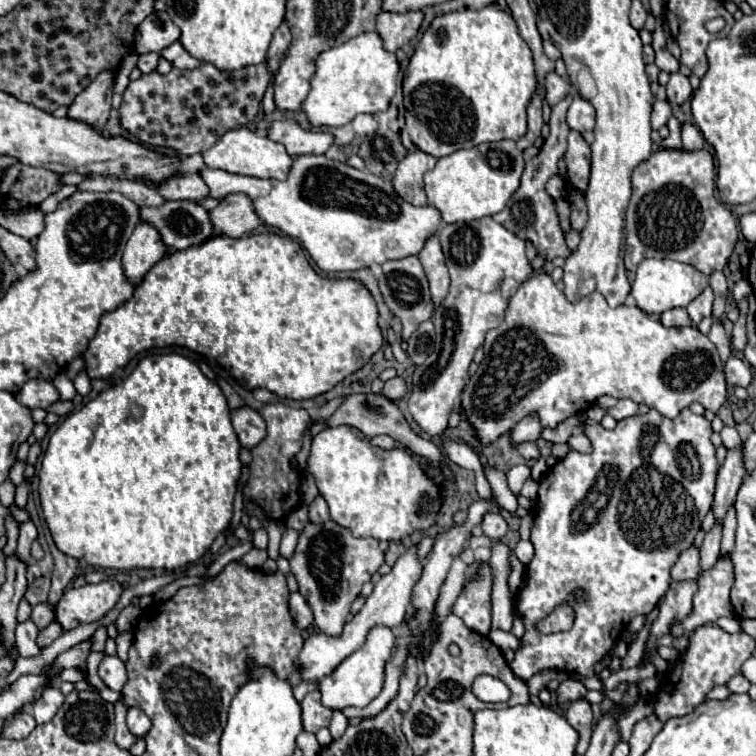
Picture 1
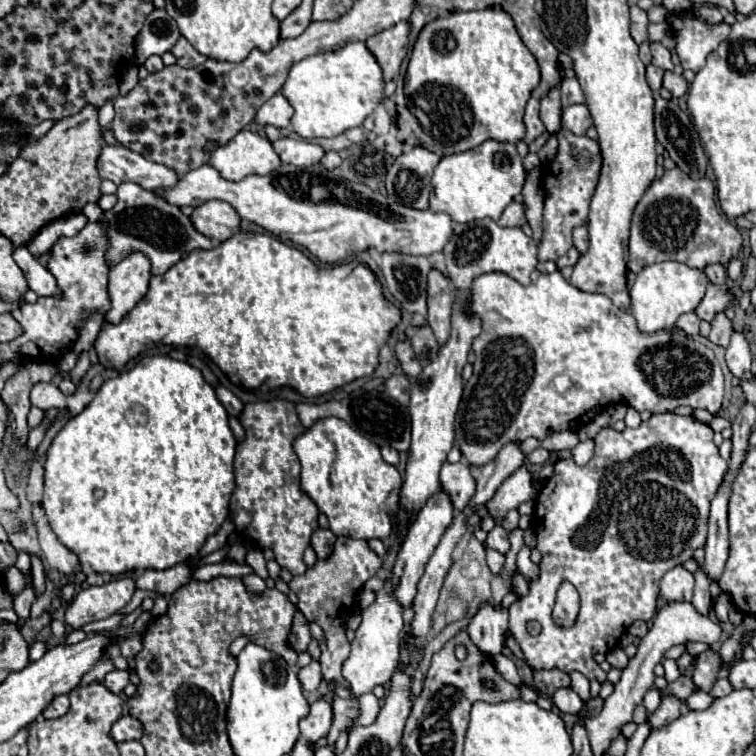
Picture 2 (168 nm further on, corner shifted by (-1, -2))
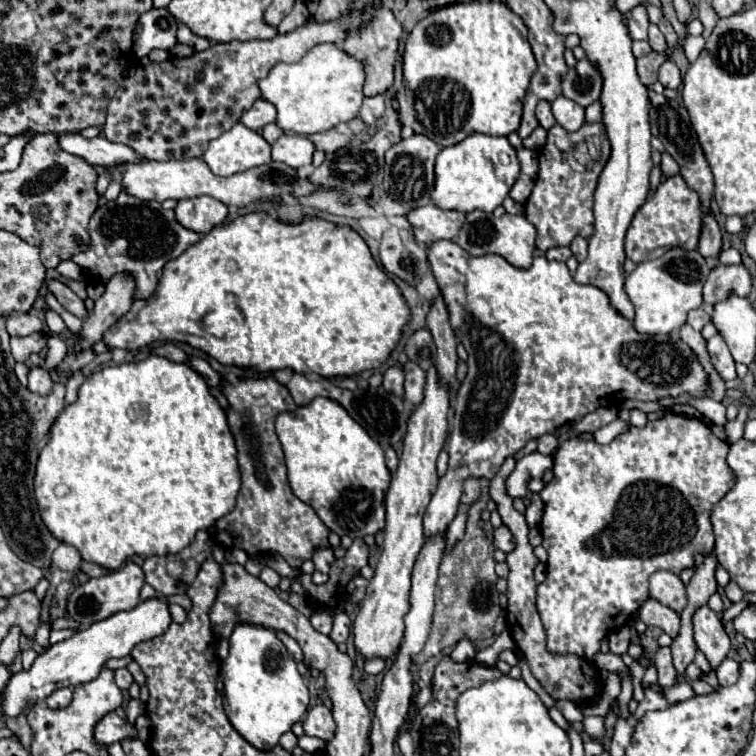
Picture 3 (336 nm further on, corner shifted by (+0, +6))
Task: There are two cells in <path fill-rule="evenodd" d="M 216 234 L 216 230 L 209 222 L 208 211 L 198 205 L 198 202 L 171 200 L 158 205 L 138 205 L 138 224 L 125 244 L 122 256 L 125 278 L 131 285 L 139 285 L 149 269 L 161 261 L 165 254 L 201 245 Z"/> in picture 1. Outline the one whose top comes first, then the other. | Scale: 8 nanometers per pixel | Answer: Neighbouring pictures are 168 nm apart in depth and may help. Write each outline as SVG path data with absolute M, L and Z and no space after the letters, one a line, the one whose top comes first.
M188 200L164 201L158 205L138 205L138 224L148 223L158 231L162 244L166 247L166 254L201 245L204 241L212 239L217 232L209 222L208 211L198 202Z
M148 223L137 224L125 244L122 266L125 278L131 285L142 283L151 267L161 261L166 254L158 231Z

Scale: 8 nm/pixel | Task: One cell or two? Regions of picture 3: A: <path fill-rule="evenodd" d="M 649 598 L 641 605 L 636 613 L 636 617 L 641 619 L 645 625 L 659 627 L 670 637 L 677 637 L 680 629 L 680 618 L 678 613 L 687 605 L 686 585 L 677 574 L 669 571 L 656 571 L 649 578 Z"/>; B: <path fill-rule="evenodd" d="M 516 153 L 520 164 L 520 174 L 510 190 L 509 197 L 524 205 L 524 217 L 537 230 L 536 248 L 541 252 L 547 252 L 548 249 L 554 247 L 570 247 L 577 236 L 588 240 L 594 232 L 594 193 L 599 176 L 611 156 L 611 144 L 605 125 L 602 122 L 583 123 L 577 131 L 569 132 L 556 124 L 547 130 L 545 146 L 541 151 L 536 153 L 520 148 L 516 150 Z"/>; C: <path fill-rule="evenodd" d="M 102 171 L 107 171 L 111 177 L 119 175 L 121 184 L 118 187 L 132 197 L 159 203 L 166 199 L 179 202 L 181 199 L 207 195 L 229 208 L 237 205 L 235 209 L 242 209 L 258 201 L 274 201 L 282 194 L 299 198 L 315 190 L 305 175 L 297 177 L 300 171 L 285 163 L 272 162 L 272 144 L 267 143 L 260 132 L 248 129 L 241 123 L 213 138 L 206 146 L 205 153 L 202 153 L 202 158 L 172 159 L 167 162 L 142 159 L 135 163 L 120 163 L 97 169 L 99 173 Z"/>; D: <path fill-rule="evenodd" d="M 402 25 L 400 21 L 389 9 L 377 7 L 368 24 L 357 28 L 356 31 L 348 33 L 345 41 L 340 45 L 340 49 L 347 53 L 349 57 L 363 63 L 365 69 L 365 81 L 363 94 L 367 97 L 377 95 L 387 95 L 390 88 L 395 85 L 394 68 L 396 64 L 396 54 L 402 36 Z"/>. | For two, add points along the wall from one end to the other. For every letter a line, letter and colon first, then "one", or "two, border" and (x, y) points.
A: two, border (649, 598), (658, 600), (677, 614)
B: two, border (537, 153), (538, 166), (535, 182), (524, 204)
C: two, border (202, 158), (206, 166), (220, 176), (228, 176), (247, 168), (271, 162)
D: one

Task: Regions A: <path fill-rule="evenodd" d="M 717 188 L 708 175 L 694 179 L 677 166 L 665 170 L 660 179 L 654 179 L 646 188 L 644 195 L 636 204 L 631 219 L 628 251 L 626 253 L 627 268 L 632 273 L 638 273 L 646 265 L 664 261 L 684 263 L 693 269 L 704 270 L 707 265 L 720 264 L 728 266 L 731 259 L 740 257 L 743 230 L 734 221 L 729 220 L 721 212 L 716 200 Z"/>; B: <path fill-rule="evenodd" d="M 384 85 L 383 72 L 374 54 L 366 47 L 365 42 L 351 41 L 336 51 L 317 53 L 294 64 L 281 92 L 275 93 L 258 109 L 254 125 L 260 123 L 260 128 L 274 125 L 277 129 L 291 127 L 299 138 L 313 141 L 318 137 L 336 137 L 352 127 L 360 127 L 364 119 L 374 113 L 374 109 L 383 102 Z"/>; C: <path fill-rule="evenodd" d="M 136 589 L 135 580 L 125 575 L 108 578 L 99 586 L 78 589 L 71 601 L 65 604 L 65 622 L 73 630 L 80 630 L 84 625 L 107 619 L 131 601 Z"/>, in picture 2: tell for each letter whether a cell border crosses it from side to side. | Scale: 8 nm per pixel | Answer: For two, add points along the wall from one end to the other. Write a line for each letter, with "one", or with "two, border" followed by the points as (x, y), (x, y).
A: one
B: two, border (281, 91), (281, 94), (293, 108), (293, 114), (290, 117), (291, 126)
C: one

